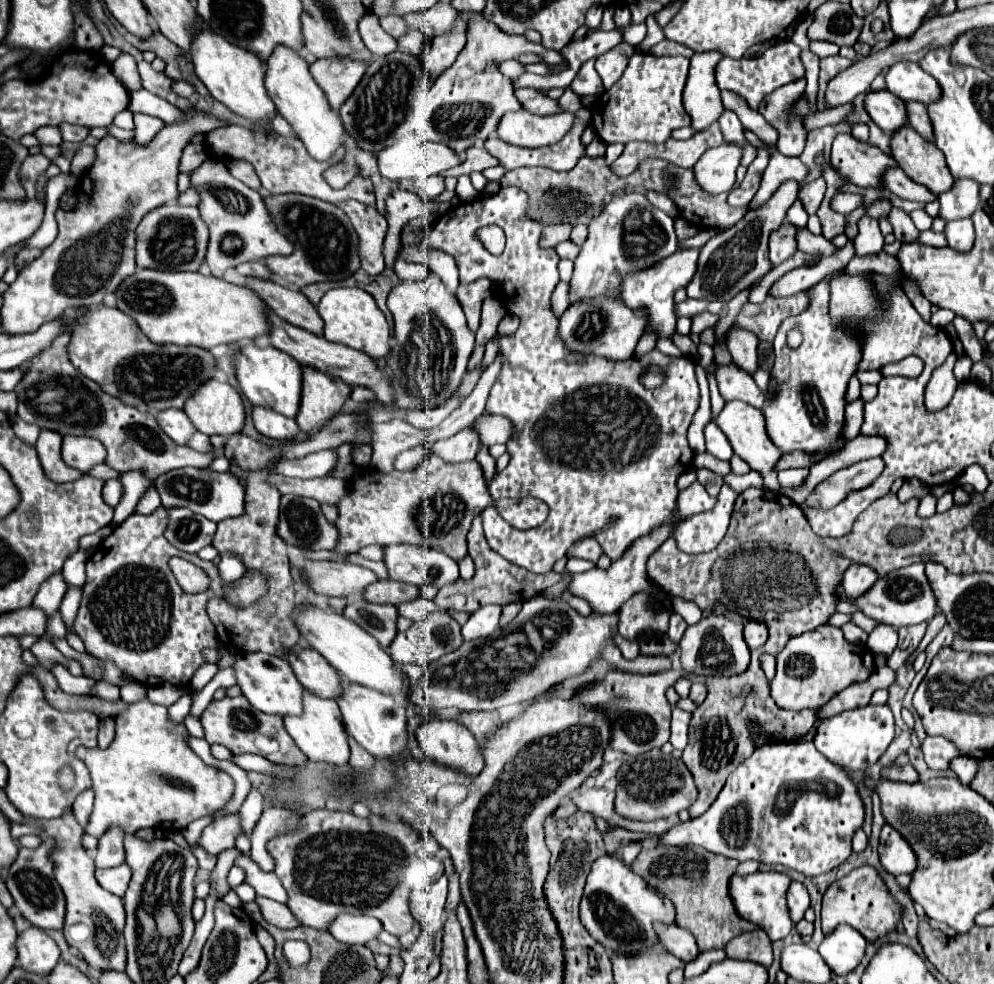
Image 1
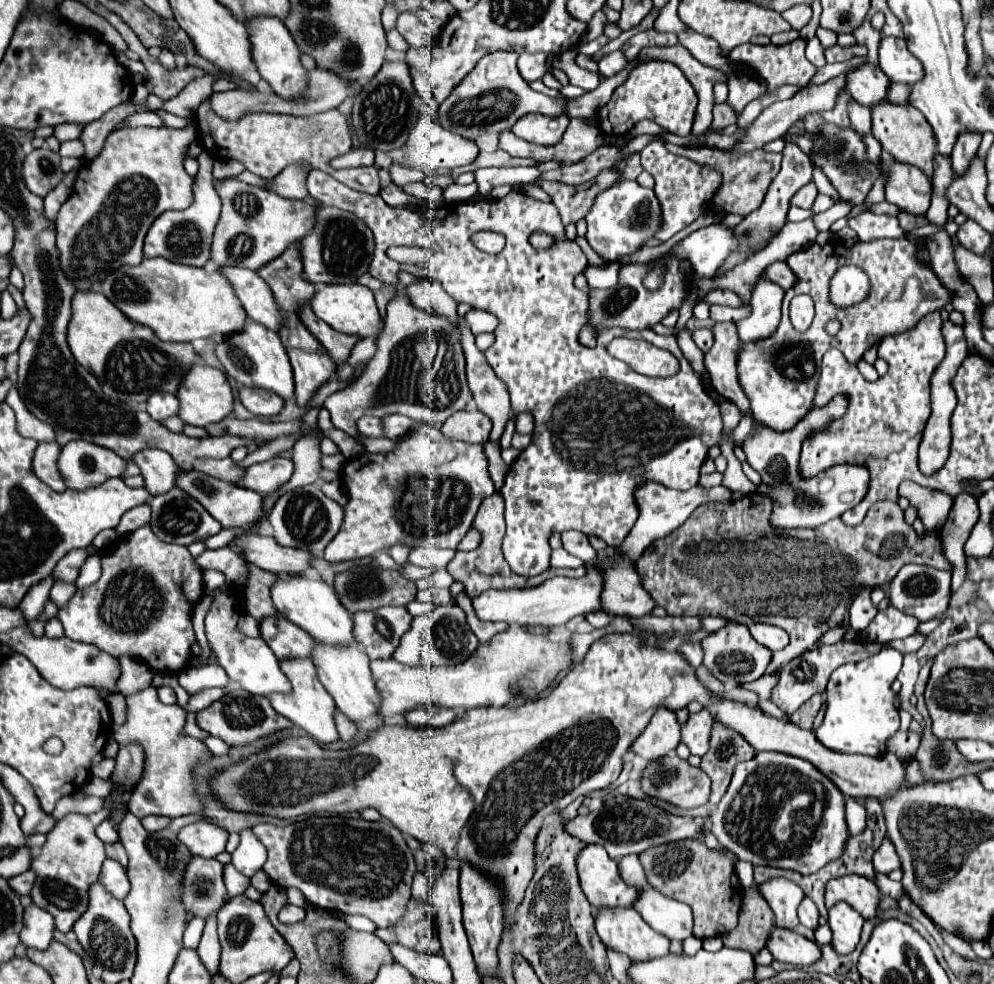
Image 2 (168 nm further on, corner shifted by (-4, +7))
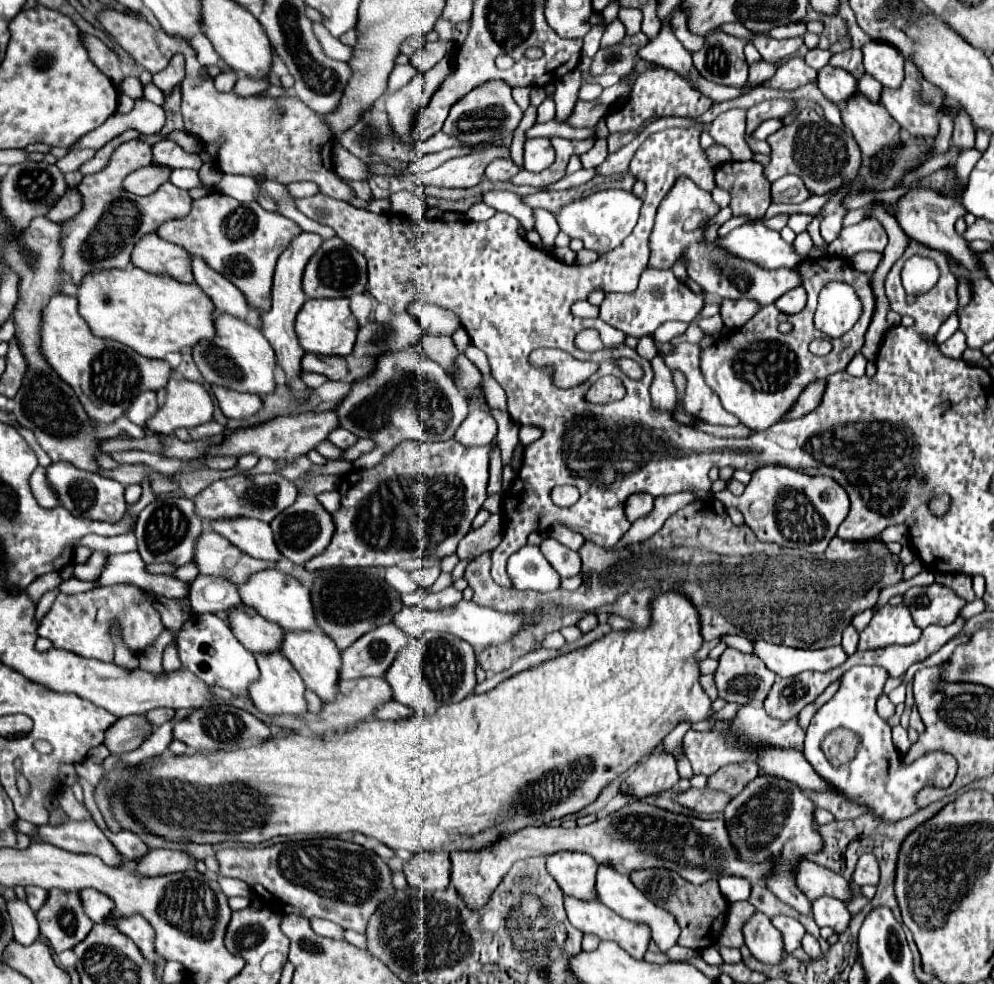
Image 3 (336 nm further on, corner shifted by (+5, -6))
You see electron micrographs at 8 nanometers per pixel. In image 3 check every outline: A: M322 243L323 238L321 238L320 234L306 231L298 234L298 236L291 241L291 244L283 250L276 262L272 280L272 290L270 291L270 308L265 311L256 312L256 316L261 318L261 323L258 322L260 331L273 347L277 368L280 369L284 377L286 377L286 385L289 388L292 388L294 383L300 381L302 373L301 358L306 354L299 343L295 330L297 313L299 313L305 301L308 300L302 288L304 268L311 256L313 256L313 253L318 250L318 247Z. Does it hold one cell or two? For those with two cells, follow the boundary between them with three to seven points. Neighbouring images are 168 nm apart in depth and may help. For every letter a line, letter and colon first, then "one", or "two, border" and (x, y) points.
A: one

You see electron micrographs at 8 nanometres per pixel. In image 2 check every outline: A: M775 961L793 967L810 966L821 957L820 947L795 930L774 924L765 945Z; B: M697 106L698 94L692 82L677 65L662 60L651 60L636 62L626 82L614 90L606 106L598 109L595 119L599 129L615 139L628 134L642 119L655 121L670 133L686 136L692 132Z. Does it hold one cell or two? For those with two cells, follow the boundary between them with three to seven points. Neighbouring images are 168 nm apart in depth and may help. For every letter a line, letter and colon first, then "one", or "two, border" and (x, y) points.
A: one
B: one

